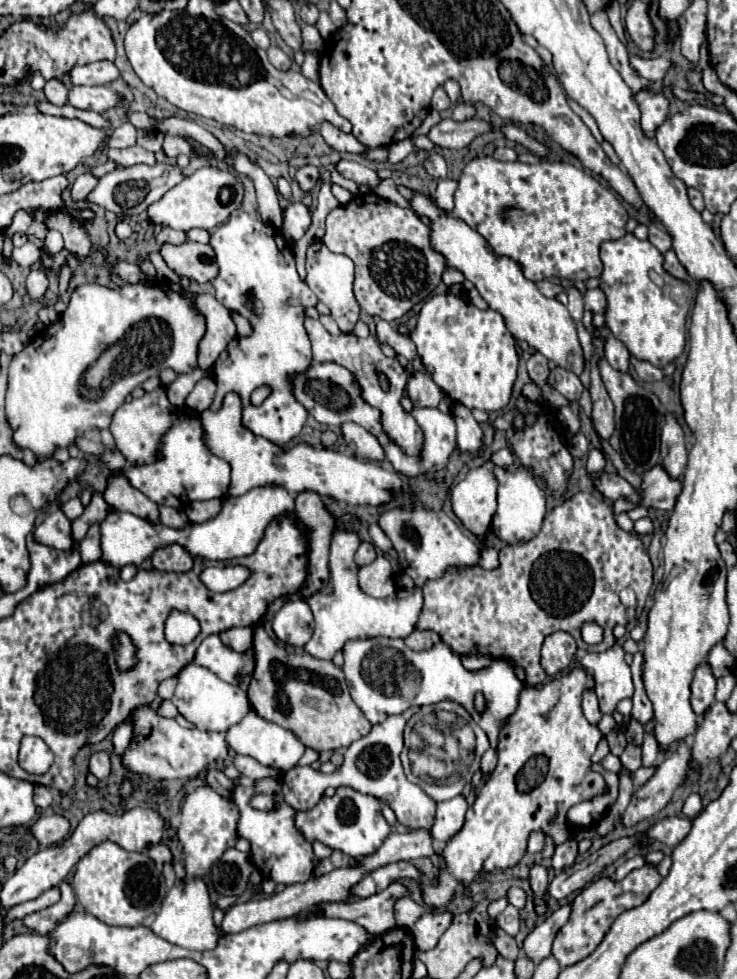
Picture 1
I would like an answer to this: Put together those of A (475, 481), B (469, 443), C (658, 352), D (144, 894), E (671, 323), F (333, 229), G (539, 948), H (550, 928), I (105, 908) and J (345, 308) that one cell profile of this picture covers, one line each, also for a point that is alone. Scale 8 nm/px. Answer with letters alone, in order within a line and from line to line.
A
B
C E
D I
F
G H
J

